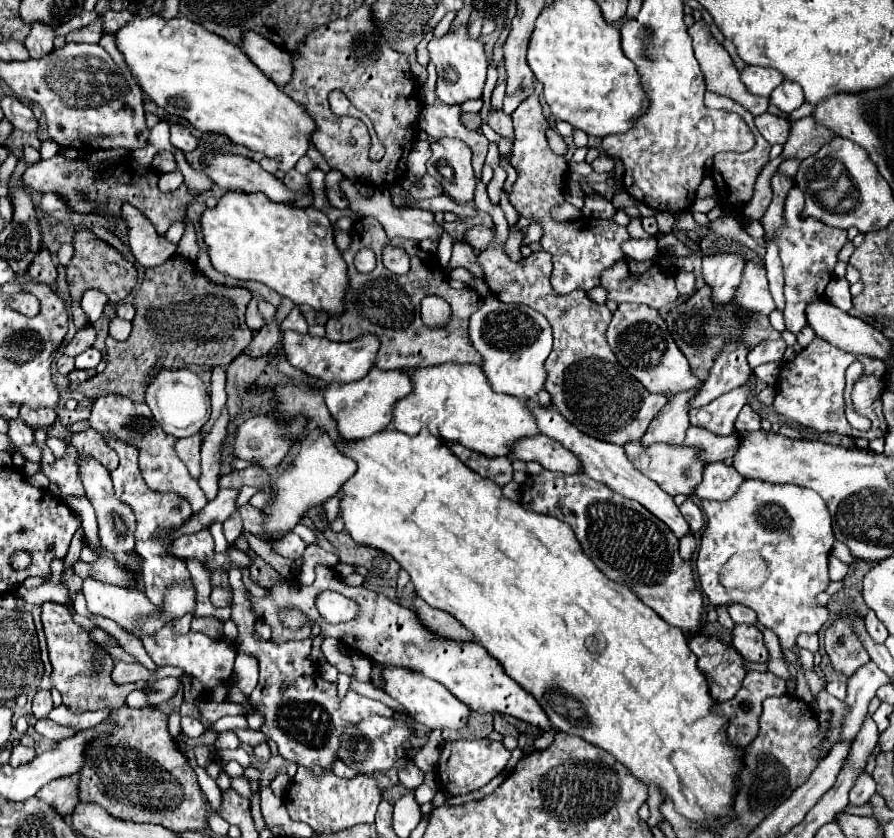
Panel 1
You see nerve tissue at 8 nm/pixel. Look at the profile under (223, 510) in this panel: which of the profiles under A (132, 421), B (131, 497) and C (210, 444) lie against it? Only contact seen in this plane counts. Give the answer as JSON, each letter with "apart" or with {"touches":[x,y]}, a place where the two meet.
{"A":{"touches":[202,508]},"B":{"touches":[180,527]},"C":{"touches":[215,496]}}

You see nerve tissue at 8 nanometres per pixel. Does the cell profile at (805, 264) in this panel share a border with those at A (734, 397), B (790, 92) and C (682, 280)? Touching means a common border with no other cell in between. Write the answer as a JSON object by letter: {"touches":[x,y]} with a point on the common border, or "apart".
{"A":"apart","B":"apart","C":"apart"}

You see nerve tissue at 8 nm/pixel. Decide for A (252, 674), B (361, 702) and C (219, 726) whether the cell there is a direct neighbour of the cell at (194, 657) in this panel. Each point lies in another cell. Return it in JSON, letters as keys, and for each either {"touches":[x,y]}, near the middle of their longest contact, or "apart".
{"A":{"touches":[233,665]},"B":{"touches":[235,647]},"C":"apart"}

